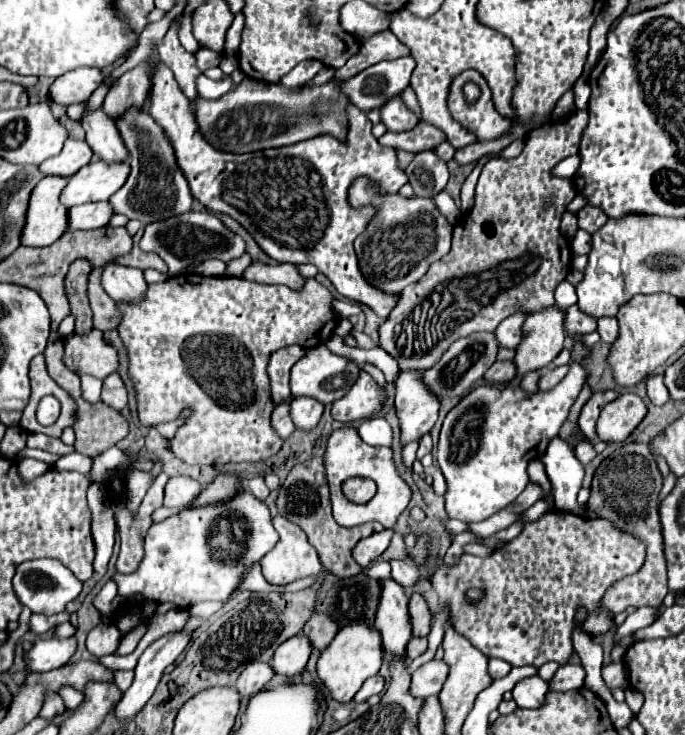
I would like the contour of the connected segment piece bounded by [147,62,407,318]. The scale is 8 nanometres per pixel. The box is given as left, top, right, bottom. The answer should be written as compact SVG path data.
M159 62L151 74L151 92L147 100L149 112L175 144L177 164L187 176L195 200L211 212L235 218L273 260L281 264L315 264L339 294L367 304L381 318L389 316L399 294L391 296L367 284L353 250L353 240L375 216L375 208L351 208L347 202L347 190L357 176L365 174L383 192L399 192L407 182L407 174L399 168L397 152L381 146L371 134L373 124L365 112L353 104L349 106L347 142L323 134L299 144L243 156L221 152L205 142L191 102L163 62Z

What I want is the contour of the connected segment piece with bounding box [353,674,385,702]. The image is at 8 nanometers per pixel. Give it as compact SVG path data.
M371 676L363 686L361 686L361 690L355 694L355 702L365 702L369 696L373 696L373 694L381 694L383 692L383 688L385 688L385 678L383 676Z

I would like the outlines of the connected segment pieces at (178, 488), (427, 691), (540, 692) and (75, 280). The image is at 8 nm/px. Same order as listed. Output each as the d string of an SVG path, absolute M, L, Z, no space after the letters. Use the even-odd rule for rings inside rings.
M173 476L165 486L163 506L177 508L187 506L201 492L201 484L189 476Z
M429 660L421 668L415 670L413 680L411 680L411 694L415 698L427 698L427 696L437 696L447 680L449 666L445 660Z
M531 676L513 688L513 700L519 704L519 708L541 708L545 704L547 692L549 684L539 676Z
M79 258L71 264L65 278L65 292L71 304L71 314L77 318L75 332L87 334L93 330L93 316L87 298L87 278L91 272L91 264L85 258Z

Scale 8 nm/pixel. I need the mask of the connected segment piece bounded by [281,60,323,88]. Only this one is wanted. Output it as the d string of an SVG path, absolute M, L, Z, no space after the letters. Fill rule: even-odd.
M305 60L305 62L299 62L283 80L281 84L287 86L287 88L297 88L299 84L307 84L309 80L315 78L315 74L323 68L321 62L317 60Z

